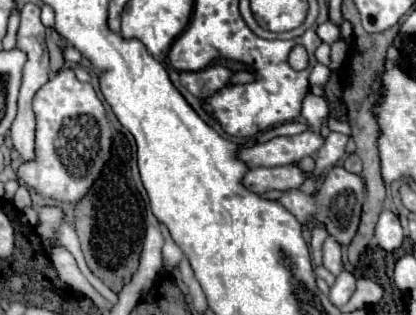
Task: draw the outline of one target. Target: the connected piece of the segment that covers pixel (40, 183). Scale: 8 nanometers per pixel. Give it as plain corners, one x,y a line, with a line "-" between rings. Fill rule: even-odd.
62,69
56,73
54,79
48,79
46,85
38,89
32,103
36,115
36,139
34,139
34,159
24,161
18,167
18,179
24,181
30,189
34,189
40,197
62,201
62,203
76,203
90,191
98,175
102,173
104,163
110,159
112,153
112,129
106,121
104,105
98,99
96,91
88,87
88,83
80,83
72,69

